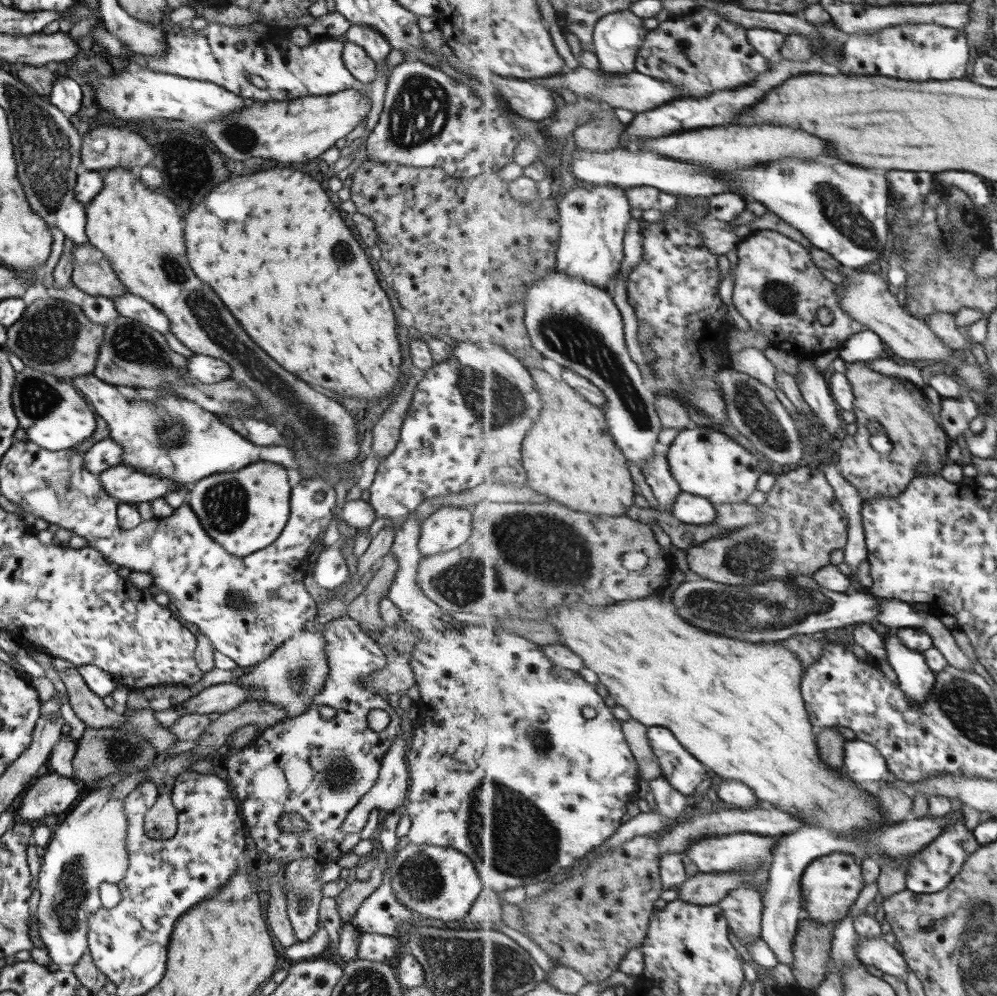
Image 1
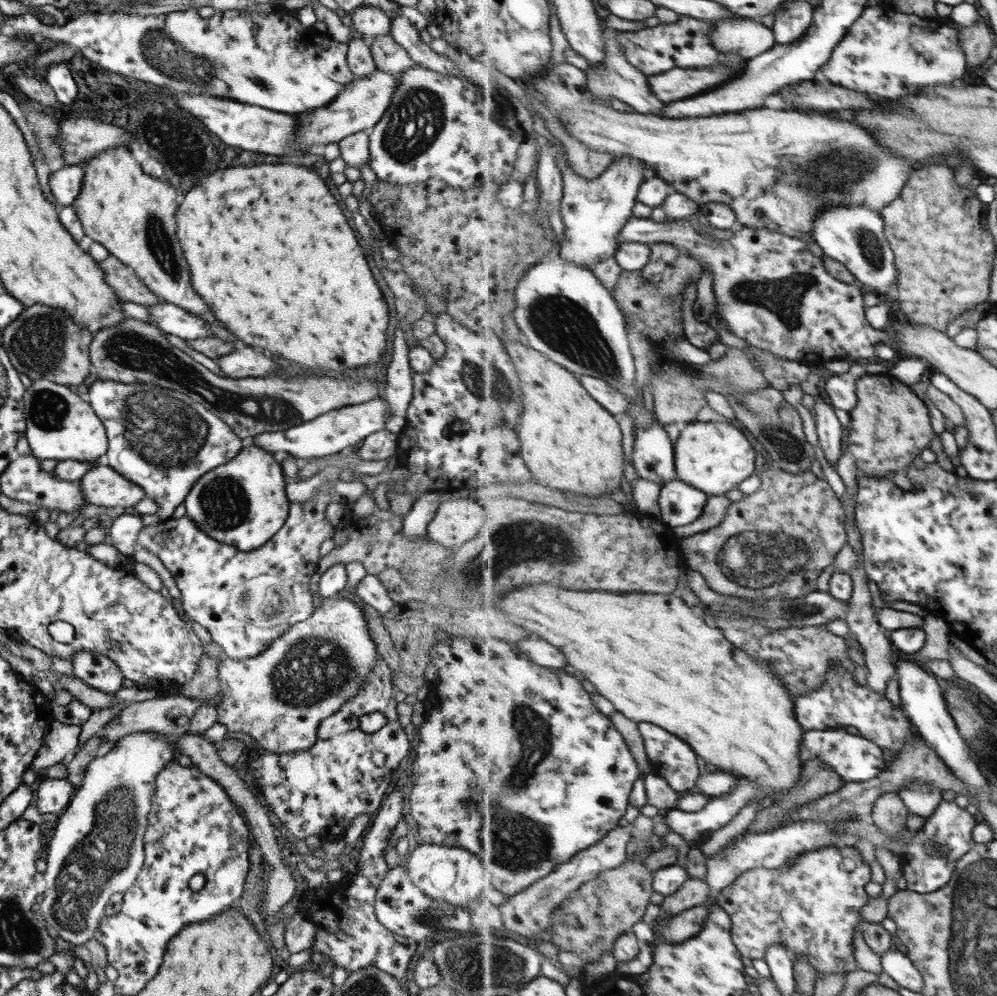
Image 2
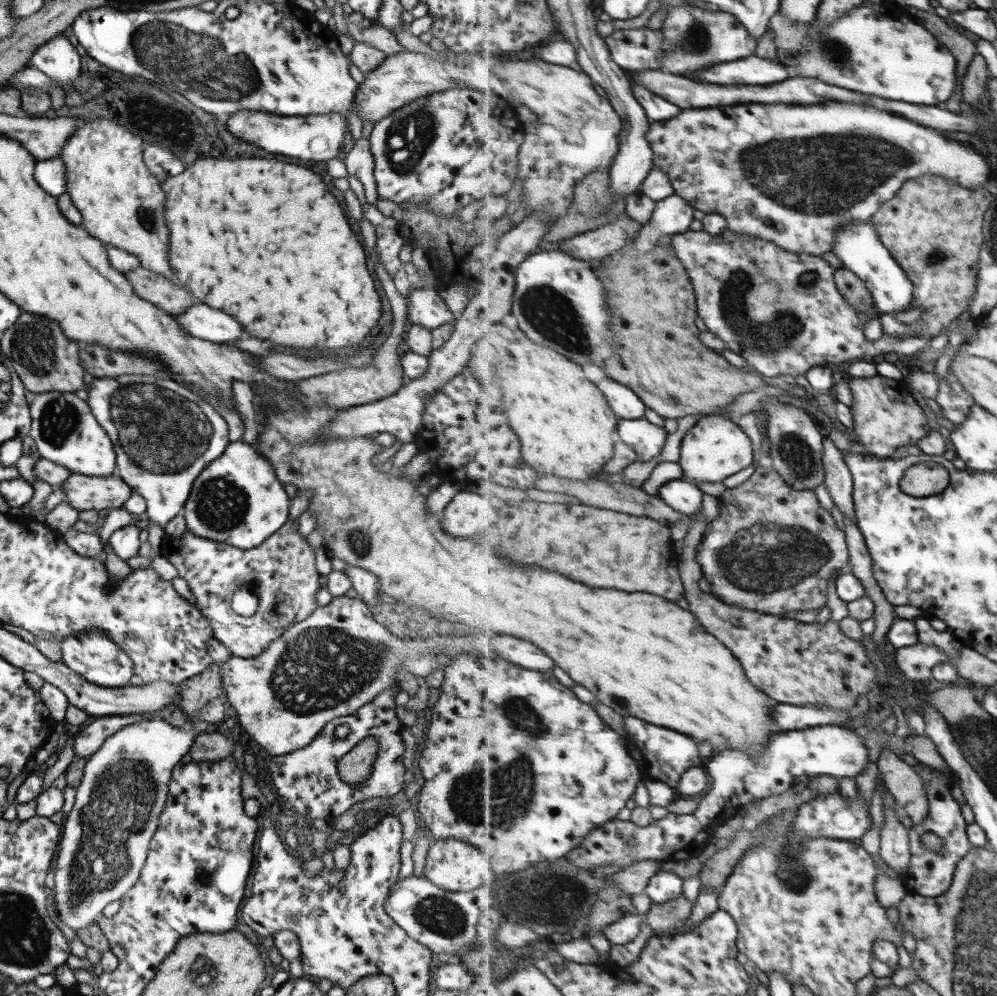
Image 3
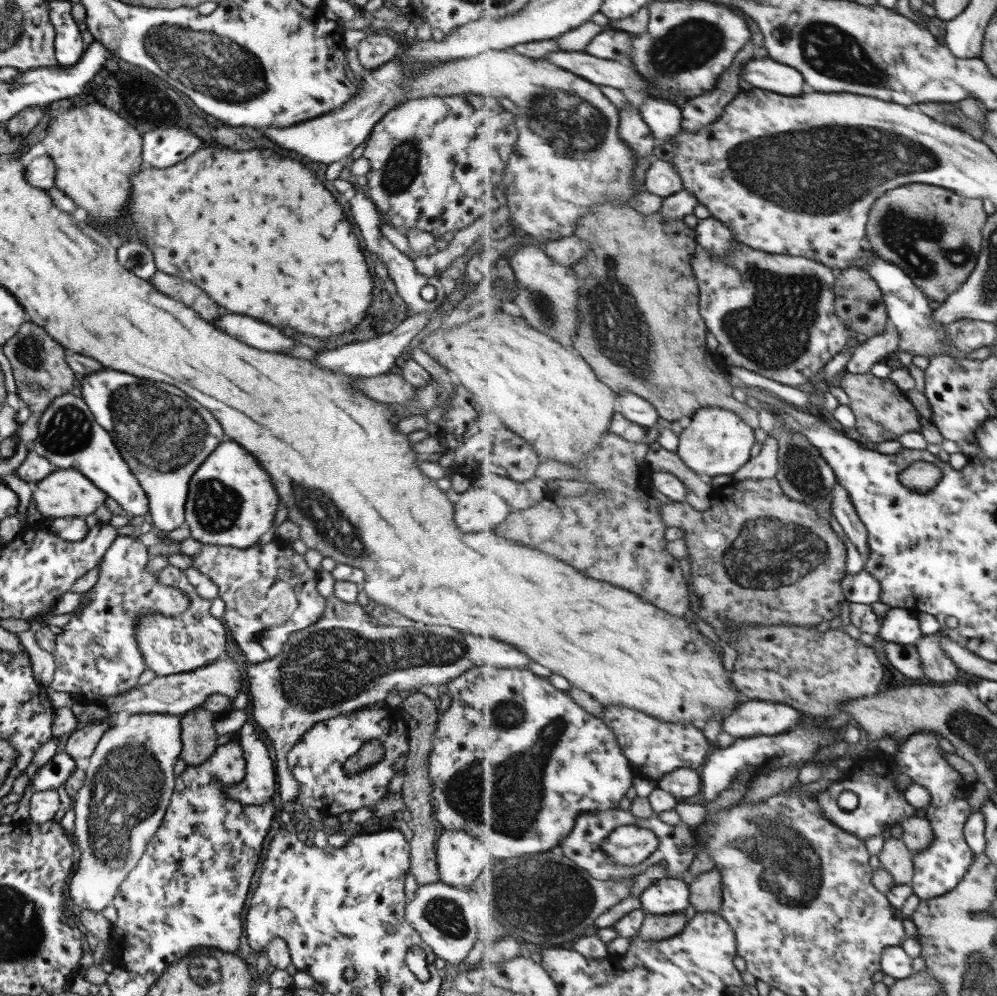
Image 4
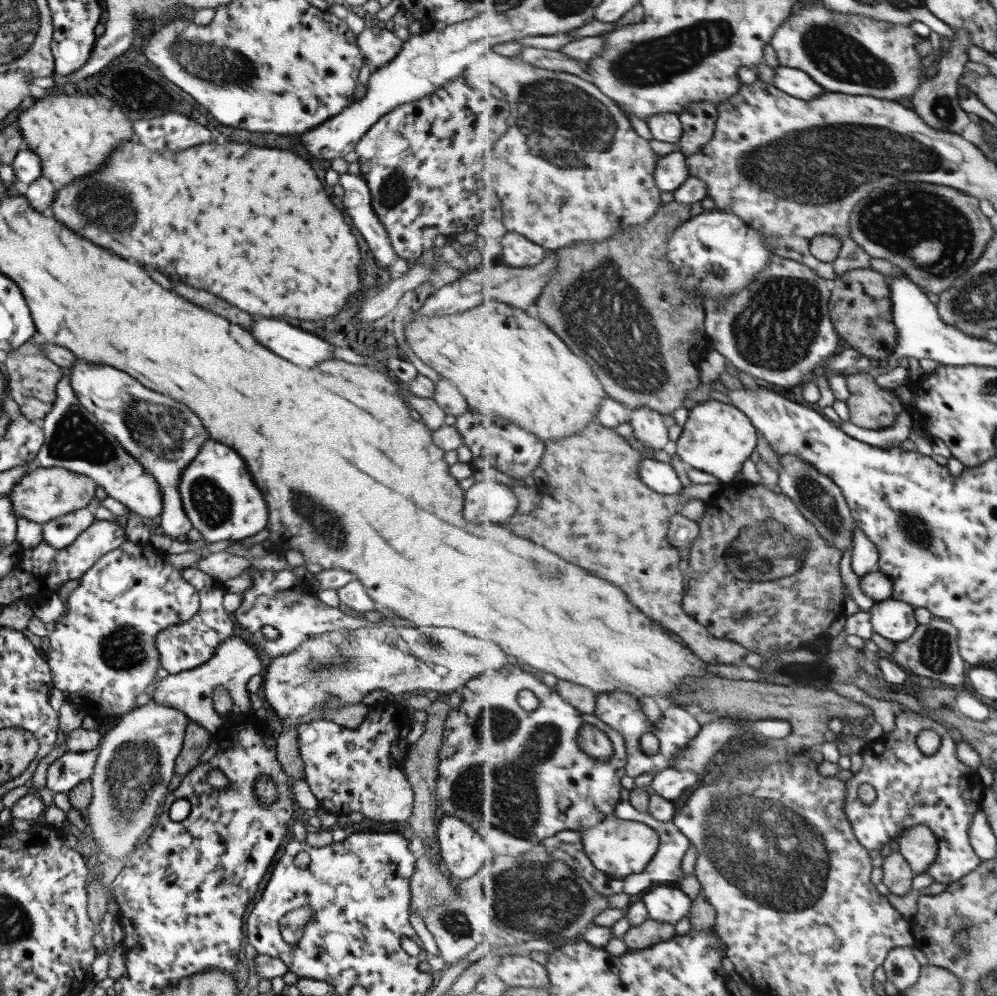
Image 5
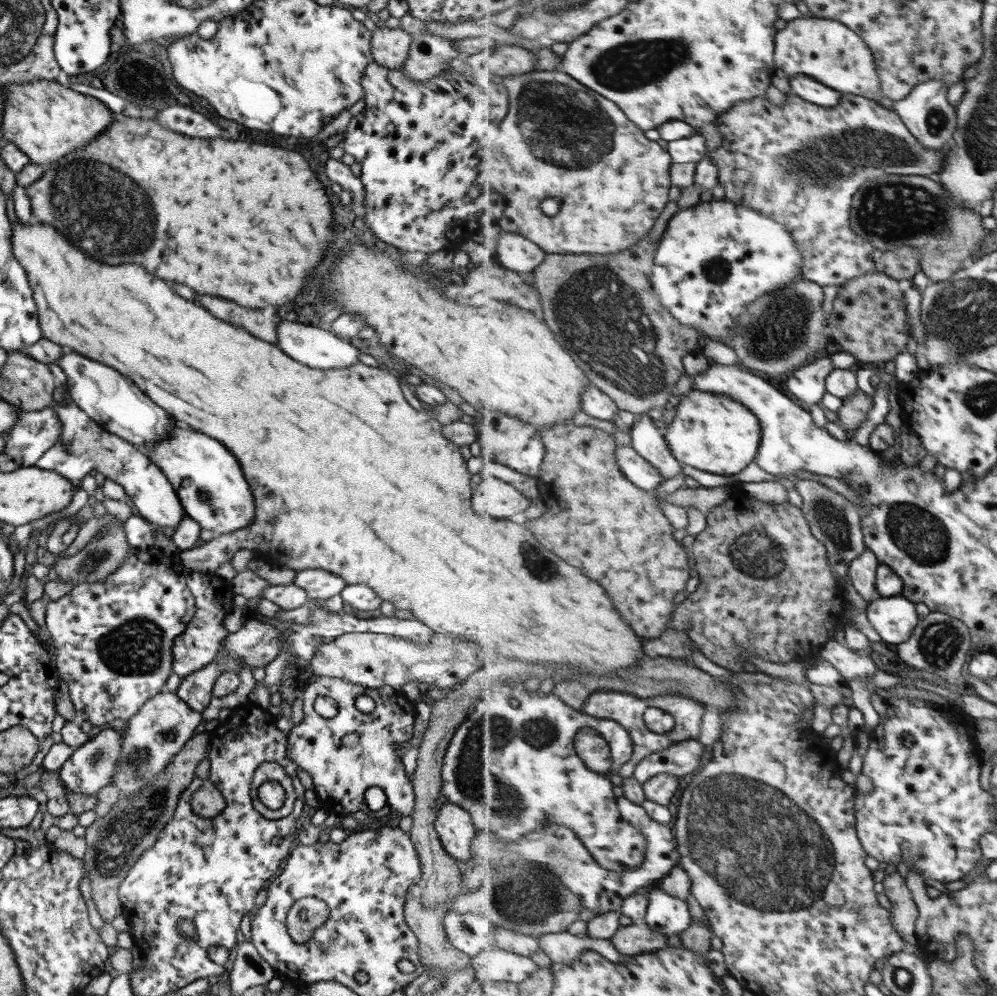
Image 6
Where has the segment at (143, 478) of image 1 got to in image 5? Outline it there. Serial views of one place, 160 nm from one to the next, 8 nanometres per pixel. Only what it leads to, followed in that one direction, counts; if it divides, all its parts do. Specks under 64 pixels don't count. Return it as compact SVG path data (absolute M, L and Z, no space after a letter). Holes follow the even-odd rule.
M34 467L16 482L7 495L14 515L31 522L44 523L54 518L85 508L94 498L95 481L86 476L59 467Z

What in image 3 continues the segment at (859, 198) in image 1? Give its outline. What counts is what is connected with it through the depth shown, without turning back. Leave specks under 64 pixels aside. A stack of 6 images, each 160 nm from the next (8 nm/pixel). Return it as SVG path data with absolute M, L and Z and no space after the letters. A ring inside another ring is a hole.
M872 222L859 226L847 226L847 230L838 234L832 252L842 261L846 269L858 274L864 284L867 284L867 289L873 293L876 307L881 314L895 314L895 312L913 309L915 303L913 282L906 270L883 244L882 238Z

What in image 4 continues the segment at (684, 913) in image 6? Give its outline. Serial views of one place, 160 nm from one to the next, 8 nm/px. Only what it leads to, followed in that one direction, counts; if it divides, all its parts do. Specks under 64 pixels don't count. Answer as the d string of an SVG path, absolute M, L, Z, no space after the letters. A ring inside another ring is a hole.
M667 876L654 881L639 897L649 914L681 914L692 904L690 884Z

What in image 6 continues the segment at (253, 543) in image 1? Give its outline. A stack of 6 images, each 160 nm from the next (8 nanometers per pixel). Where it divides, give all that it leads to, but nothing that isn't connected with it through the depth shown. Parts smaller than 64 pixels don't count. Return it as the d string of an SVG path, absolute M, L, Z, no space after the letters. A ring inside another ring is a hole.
M174 425L165 439L148 450L147 456L161 469L178 496L184 514L194 520L200 530L211 530L213 536L217 536L245 528L254 521L254 498L239 463L213 438Z

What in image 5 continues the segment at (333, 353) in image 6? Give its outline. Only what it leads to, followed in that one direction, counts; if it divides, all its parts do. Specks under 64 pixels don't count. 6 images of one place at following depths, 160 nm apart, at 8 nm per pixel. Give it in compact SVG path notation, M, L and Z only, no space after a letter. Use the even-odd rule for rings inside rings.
M254 317L250 326L251 336L267 350L305 369L318 362L333 359L333 345L323 342L321 337L300 329L293 322Z

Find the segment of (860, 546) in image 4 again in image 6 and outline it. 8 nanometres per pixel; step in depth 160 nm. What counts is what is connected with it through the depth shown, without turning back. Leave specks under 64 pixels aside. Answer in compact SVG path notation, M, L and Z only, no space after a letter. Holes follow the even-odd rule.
M867 549L850 564L852 586L867 604L880 597L876 587L880 563L878 556L871 549Z

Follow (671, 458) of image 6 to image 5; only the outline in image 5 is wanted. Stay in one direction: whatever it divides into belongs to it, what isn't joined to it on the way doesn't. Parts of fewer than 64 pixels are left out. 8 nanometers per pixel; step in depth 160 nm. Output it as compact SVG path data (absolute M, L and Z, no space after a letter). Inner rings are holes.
M648 406L637 407L630 411L629 424L637 441L641 441L656 450L670 447L669 427L665 426L663 415Z

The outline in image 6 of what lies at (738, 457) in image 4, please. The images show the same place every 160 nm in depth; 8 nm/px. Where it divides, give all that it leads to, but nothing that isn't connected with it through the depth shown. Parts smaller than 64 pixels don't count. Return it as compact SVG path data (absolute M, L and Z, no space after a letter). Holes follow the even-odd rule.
M691 388L687 394L683 394L681 396L681 401L676 408L676 415L670 423L667 423L667 429L665 430L664 435L665 440L667 440L667 442L669 443L669 448L671 449L671 452L675 455L675 458L679 462L688 464L701 471L719 474L721 476L735 476L735 474L743 472L743 470L745 470L745 468L747 468L747 466L751 464L751 461L756 460L760 446L762 445L762 423L758 418L756 418L756 414L753 414L751 412L749 406L739 404L738 399L737 404L735 404L735 398L733 398L732 396L727 396L727 398L723 398L721 394L717 394L716 392L703 391Z

